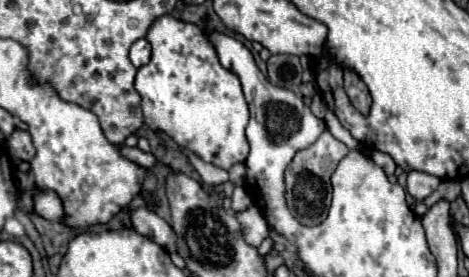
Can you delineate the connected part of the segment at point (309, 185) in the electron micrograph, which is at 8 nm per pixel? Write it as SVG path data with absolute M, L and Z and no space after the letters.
M326 129L314 145L310 145L294 155L292 163L286 169L284 181L286 181L286 203L296 221L300 221L302 225L320 225L326 219L330 199L332 199L330 175L334 173L338 161L344 155L348 155L348 151L350 149L342 141L334 139L330 135L330 131Z

